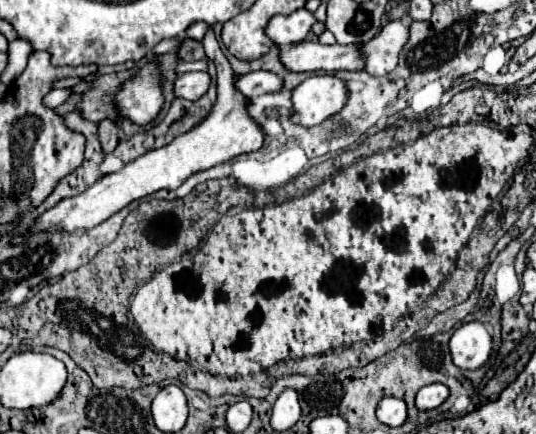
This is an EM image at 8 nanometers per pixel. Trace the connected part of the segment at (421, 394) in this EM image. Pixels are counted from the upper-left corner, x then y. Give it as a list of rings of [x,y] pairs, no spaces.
[[[429,384],[417,392],[417,408],[419,410],[433,410],[441,406],[449,396],[449,388],[445,384]]]

